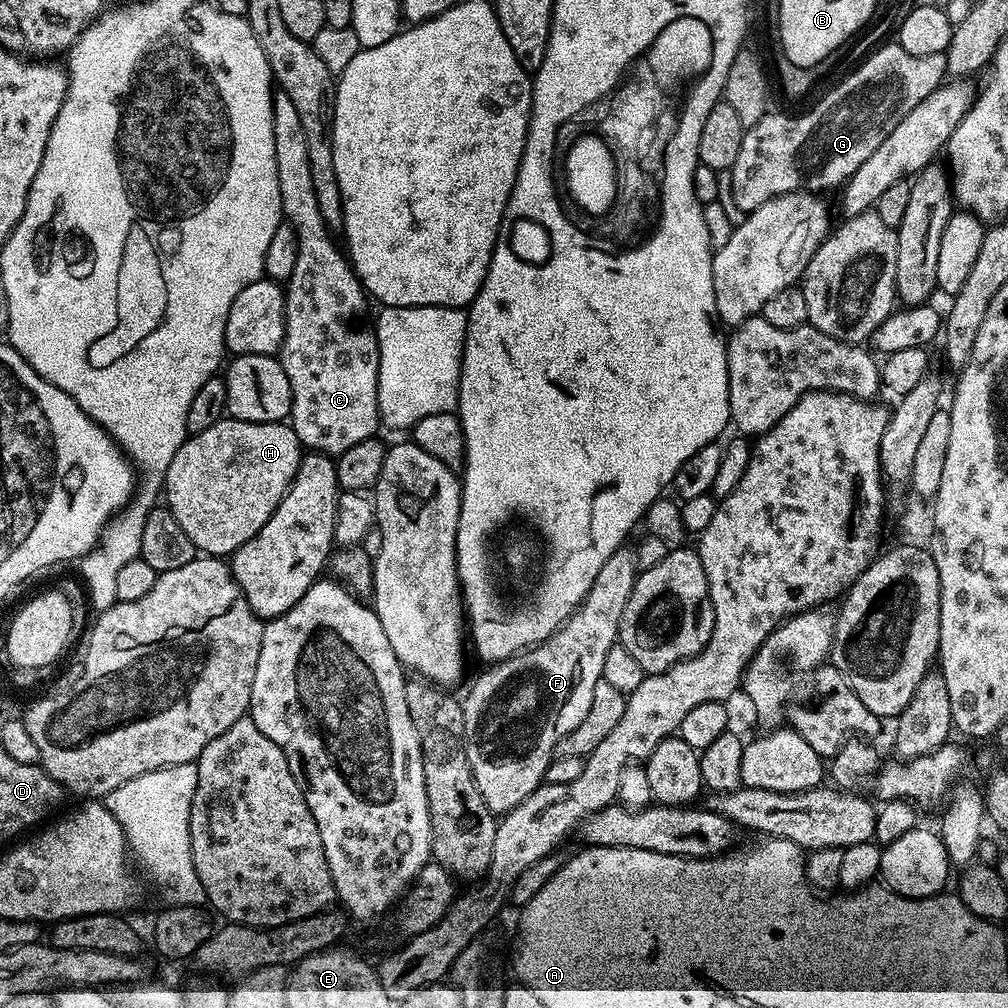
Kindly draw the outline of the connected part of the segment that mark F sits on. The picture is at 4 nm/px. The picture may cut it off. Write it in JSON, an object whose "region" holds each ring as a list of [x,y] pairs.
{"region":[[[628,546],[617,548],[610,558],[606,558],[606,566],[602,566],[602,570],[598,570],[598,574],[594,578],[594,582],[590,586],[590,590],[586,594],[584,601],[576,607],[576,611],[572,613],[572,617],[566,620],[561,628],[552,633],[551,638],[543,640],[540,644],[535,644],[533,648],[525,648],[524,651],[517,652],[515,656],[511,656],[505,660],[497,660],[495,664],[487,665],[483,669],[485,672],[469,686],[468,697],[463,697],[462,700],[464,706],[464,745],[466,746],[466,758],[470,762],[470,770],[474,774],[474,782],[478,786],[478,790],[482,794],[486,806],[493,814],[503,814],[514,810],[514,806],[518,806],[518,802],[522,802],[534,789],[545,783],[545,774],[549,764],[554,759],[558,742],[562,738],[566,738],[566,734],[570,734],[570,730],[574,730],[574,726],[578,726],[578,722],[582,722],[582,718],[586,718],[586,713],[590,710],[590,698],[594,698],[594,686],[598,686],[598,682],[602,679],[602,666],[606,666],[606,654],[610,654],[610,650],[618,642],[620,623],[622,622],[622,610],[626,608],[626,602],[630,598],[630,590],[634,586],[637,575],[637,553],[631,547],[628,549]]]}

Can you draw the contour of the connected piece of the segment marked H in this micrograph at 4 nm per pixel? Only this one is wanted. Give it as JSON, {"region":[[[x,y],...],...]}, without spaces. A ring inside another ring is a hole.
{"region":[[[225,418],[214,422],[210,430],[193,432],[184,445],[174,454],[174,462],[170,462],[168,473],[164,475],[163,495],[168,495],[167,508],[178,518],[178,526],[194,542],[197,553],[217,558],[231,557],[274,514],[274,510],[282,502],[296,477],[300,465],[302,445],[292,429],[291,423],[263,424],[262,422],[246,422]]]}

